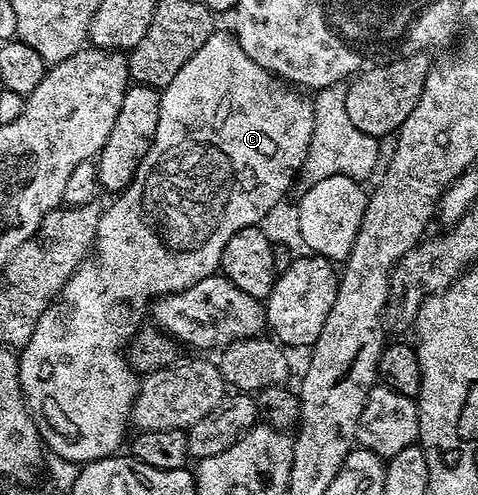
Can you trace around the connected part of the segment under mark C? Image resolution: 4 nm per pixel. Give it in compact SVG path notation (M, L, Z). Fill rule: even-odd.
M222 29L215 30L212 37L208 37L208 41L204 41L204 45L200 45L200 49L196 52L196 57L192 57L192 61L188 61L188 65L184 65L184 69L180 69L180 73L176 73L176 77L172 77L172 81L161 92L162 104L160 105L160 121L156 125L156 133L152 145L148 149L148 153L144 157L144 161L140 161L140 169L136 169L136 173L132 177L132 181L125 189L117 192L114 204L109 208L108 206L103 210L100 217L100 225L98 226L98 237L96 246L93 248L92 254L83 259L78 265L78 270L74 272L74 276L64 285L64 289L58 294L58 298L53 303L48 305L48 309L44 309L44 313L40 317L40 321L36 321L36 329L32 333L32 337L26 342L26 346L21 348L18 355L18 372L20 373L20 385L22 386L22 395L26 399L27 407L36 409L36 422L38 424L38 431L42 435L43 444L47 448L52 449L51 452L55 456L67 459L68 462L81 465L84 463L91 463L93 459L106 459L109 455L115 454L119 450L118 447L127 438L126 426L129 428L132 423L132 412L134 410L134 398L138 396L138 388L140 386L139 376L136 374L133 367L130 366L130 360L127 355L127 347L131 339L138 334L140 328L143 326L144 320L147 318L148 312L151 310L152 304L161 299L163 295L175 295L178 291L188 289L192 285L196 285L200 281L204 281L207 277L215 274L222 266L222 254L224 253L224 245L228 245L228 241L232 241L232 237L236 233L240 233L240 229L245 227L256 227L261 224L262 218L268 213L270 209L278 202L285 200L288 193L286 190L290 187L290 182L295 182L296 172L301 168L304 157L308 153L308 145L312 141L312 129L314 128L314 105L309 98L305 99L301 90L295 89L291 84L281 80L277 75L273 75L268 69L264 69L260 65L256 65L256 61L252 61L252 57L248 57L248 53L244 53L242 46L238 44L237 38L233 34L225 35Z

